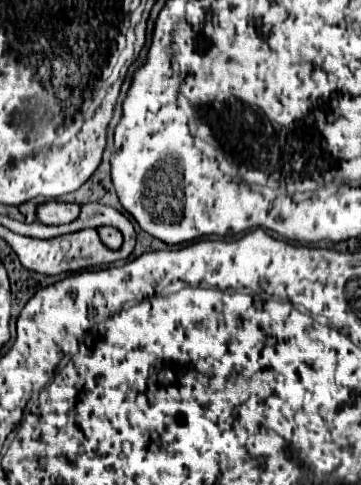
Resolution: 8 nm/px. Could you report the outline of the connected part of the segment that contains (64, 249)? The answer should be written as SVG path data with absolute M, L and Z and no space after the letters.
M82 229L70 235L60 235L48 241L42 239L32 239L32 237L22 237L22 265L30 271L42 273L42 275L60 275L66 271L80 271L80 269L88 269L94 265L110 265L116 261L124 261L130 257L130 253L134 251L136 245L136 231L128 231L124 235L124 245L120 251L112 251L108 249L100 237L96 229Z

